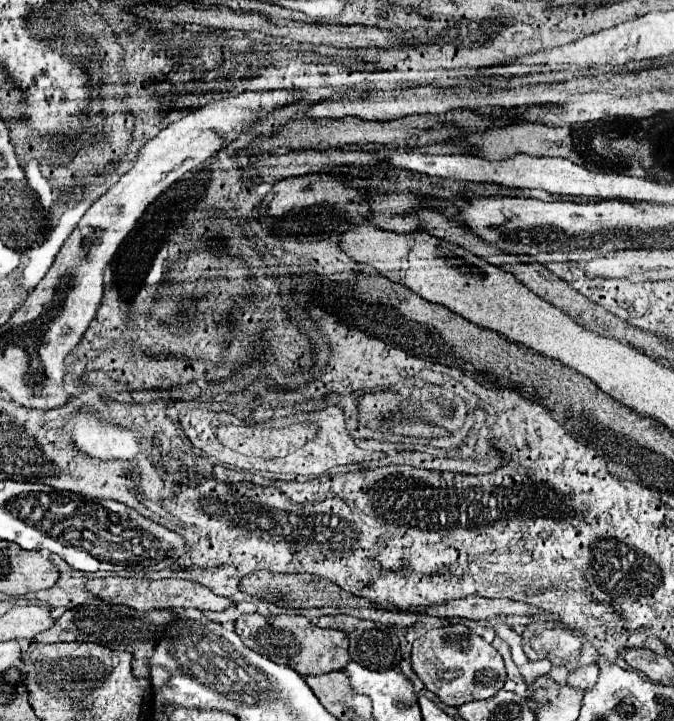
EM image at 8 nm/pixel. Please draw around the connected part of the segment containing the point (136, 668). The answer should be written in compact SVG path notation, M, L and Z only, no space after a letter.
M141 657L141 659L133 659L131 661L131 667L133 667L133 675L135 677L145 677L145 679L149 679L149 663L147 663L147 659L145 657Z

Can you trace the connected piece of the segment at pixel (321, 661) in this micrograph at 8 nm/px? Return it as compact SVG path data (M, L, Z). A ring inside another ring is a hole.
M259 613L241 615L235 623L237 635L241 641L261 653L263 657L289 665L301 675L319 675L319 673L331 673L331 671L343 671L345 665L351 661L349 657L349 639L345 633L337 629L321 629L315 623L311 623L307 617L301 615L269 615L263 617Z

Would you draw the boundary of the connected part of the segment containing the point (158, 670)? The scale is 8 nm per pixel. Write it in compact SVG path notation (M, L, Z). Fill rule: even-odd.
M151 667L151 685L153 685L153 689L165 687L165 683L169 683L169 673L165 671L165 667Z

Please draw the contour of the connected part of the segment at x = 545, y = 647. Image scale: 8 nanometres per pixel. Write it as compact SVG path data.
M529 623L521 637L521 647L529 661L549 659L553 667L563 665L569 673L581 669L583 665L597 663L597 649L579 629Z

